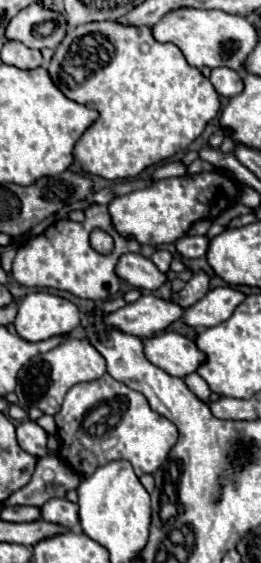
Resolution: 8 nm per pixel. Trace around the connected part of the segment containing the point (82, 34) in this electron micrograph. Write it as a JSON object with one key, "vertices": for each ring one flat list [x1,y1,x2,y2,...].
{"vertices":[[116,20,76,26,56,48,48,72,70,100,100,112,100,118,76,142,74,158,86,172,108,180,138,176,150,164,172,158,178,150,188,148,220,110,220,96,212,82,186,62,178,46,154,40,150,26,124,26]]}

